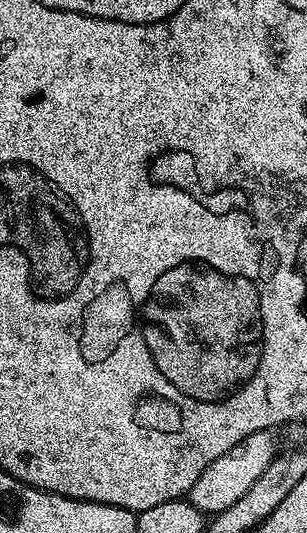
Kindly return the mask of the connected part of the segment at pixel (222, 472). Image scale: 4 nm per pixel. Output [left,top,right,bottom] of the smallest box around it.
[187,429,278,515]

